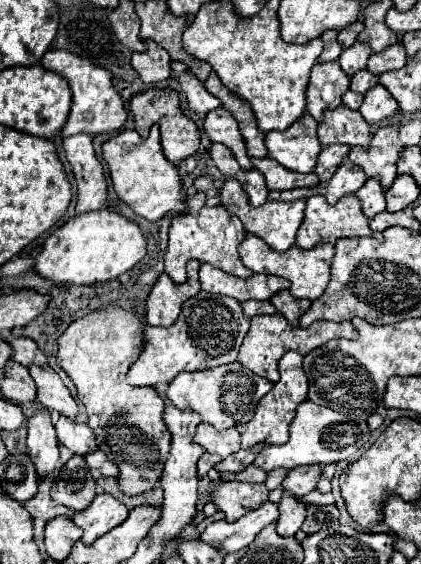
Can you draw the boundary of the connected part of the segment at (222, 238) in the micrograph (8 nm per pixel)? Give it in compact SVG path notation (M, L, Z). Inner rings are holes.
M189 198L187 204L189 204L187 212L175 214L171 220L169 246L165 252L165 274L169 274L173 278L173 282L183 284L185 282L185 266L191 258L195 258L195 260L207 262L223 272L229 272L237 278L249 278L253 272L243 266L243 262L239 260L239 254L237 254L237 246L245 238L245 230L243 230L241 220L235 218L233 214L229 214L223 206L207 208L203 204L203 198L201 200Z

